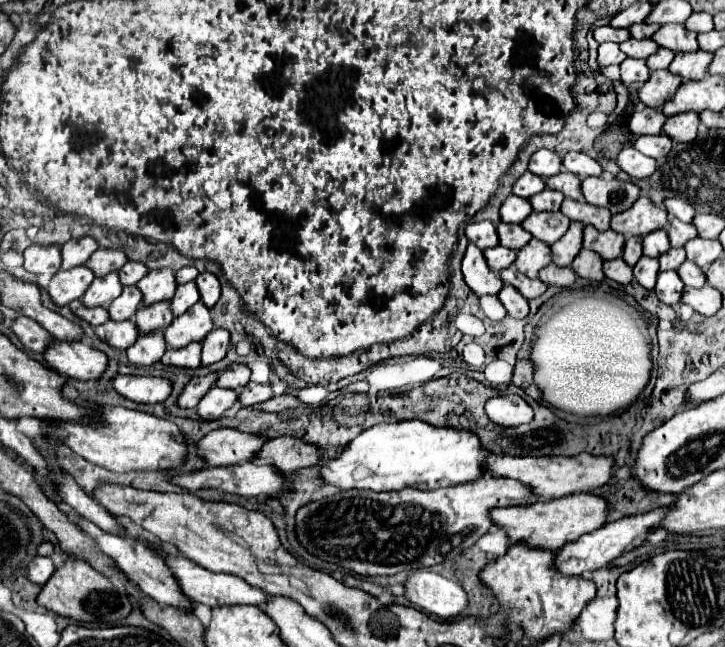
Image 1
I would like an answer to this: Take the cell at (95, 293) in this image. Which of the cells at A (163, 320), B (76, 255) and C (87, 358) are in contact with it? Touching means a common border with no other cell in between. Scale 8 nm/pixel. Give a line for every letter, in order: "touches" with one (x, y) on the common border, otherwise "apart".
A: apart
B: apart
C: apart

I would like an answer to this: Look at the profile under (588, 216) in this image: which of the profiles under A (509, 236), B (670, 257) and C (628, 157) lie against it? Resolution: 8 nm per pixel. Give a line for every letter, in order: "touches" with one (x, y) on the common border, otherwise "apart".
A: apart
B: apart
C: apart

